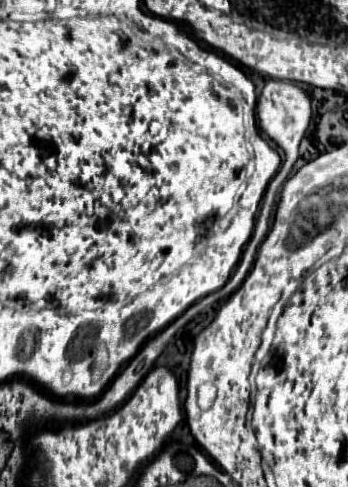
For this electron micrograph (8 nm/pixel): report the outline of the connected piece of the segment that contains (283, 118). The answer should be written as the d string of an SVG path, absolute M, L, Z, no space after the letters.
M267 80L265 82L265 88L258 98L257 102L257 121L261 126L261 130L277 142L277 146L281 146L285 150L285 162L281 166L281 170L277 172L277 176L271 180L271 184L267 186L267 192L263 196L263 206L261 206L261 214L257 218L257 224L255 226L263 226L263 240L269 232L269 220L271 220L271 214L273 214L273 208L277 204L277 194L283 186L283 182L287 180L293 164L297 162L299 158L299 142L311 122L311 100L309 100L309 94L299 88L297 84L293 82L281 82L281 80Z

